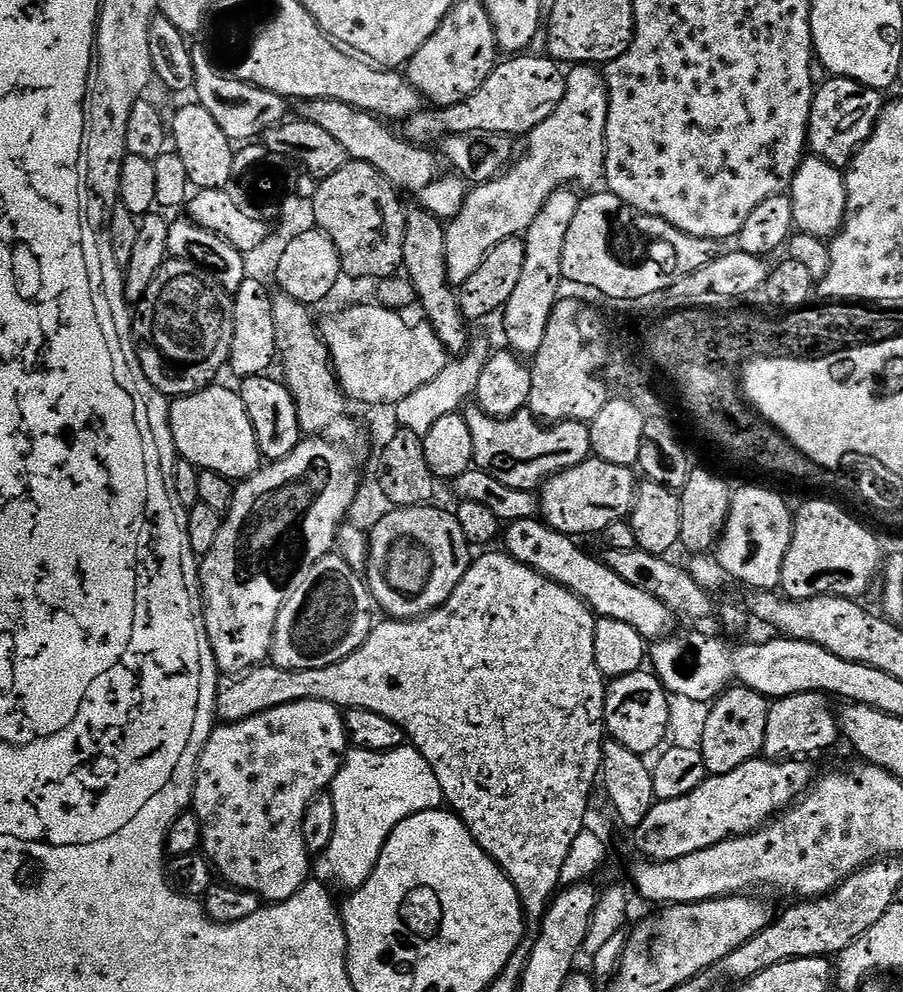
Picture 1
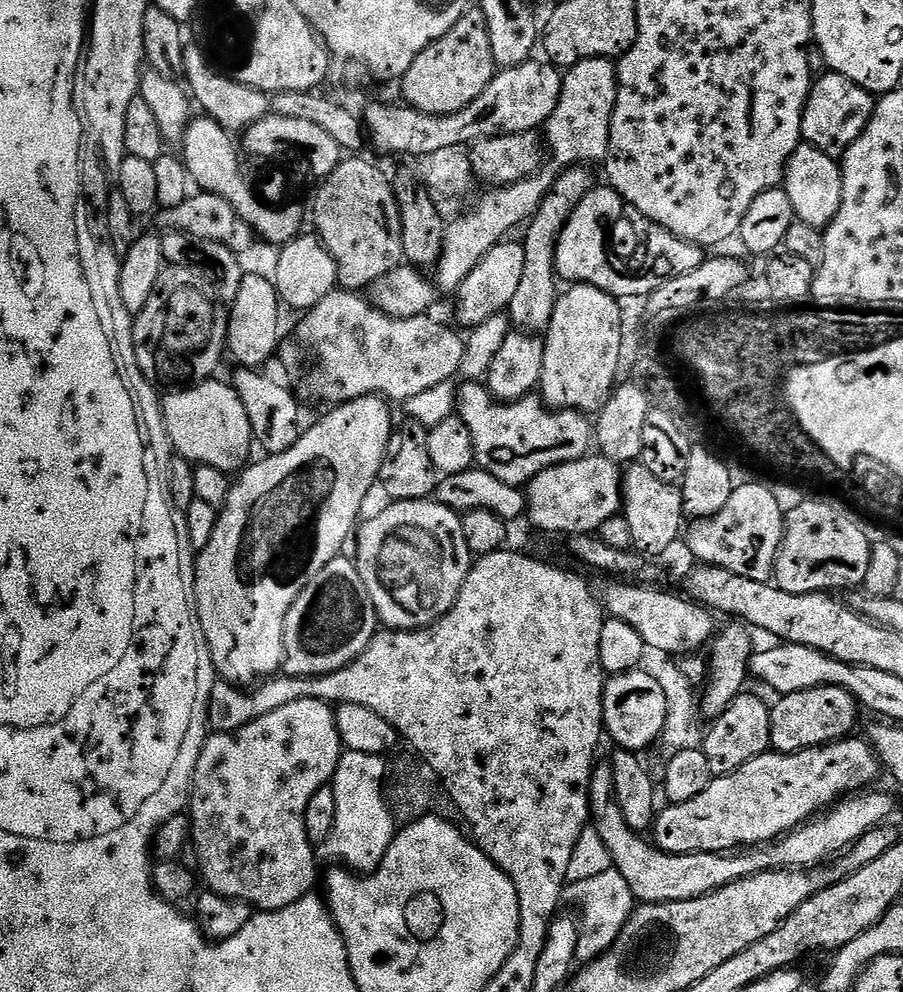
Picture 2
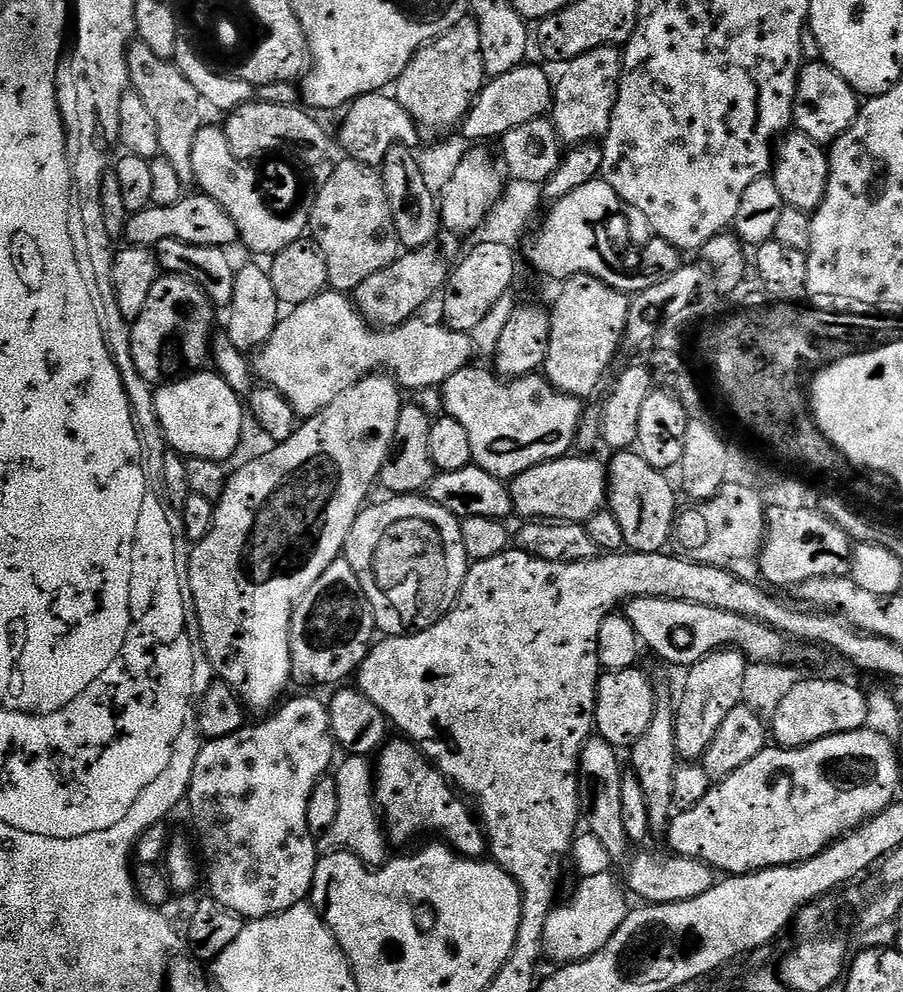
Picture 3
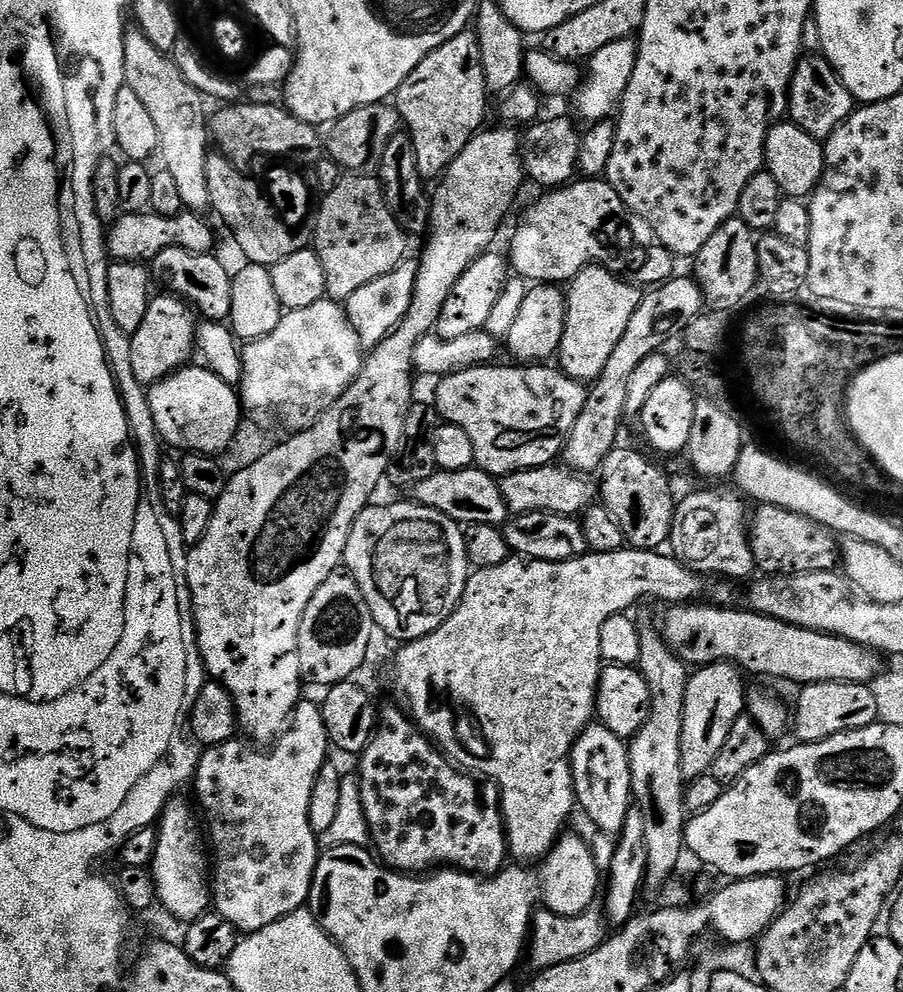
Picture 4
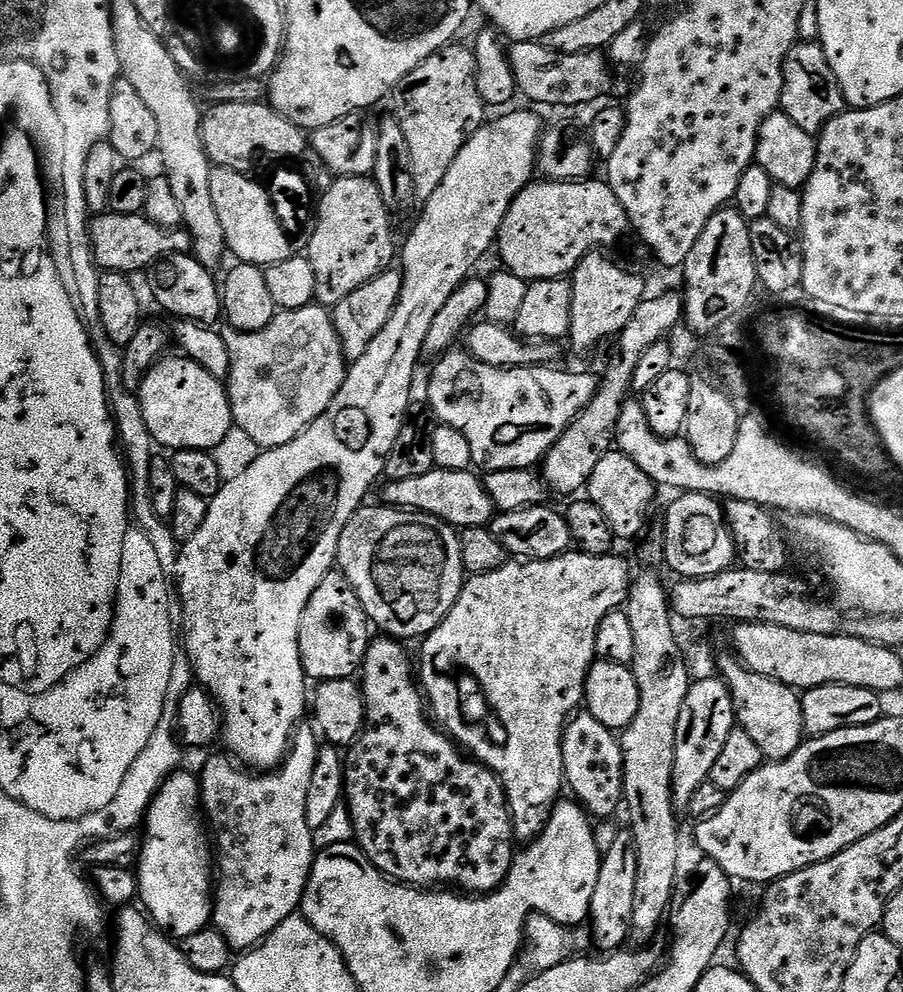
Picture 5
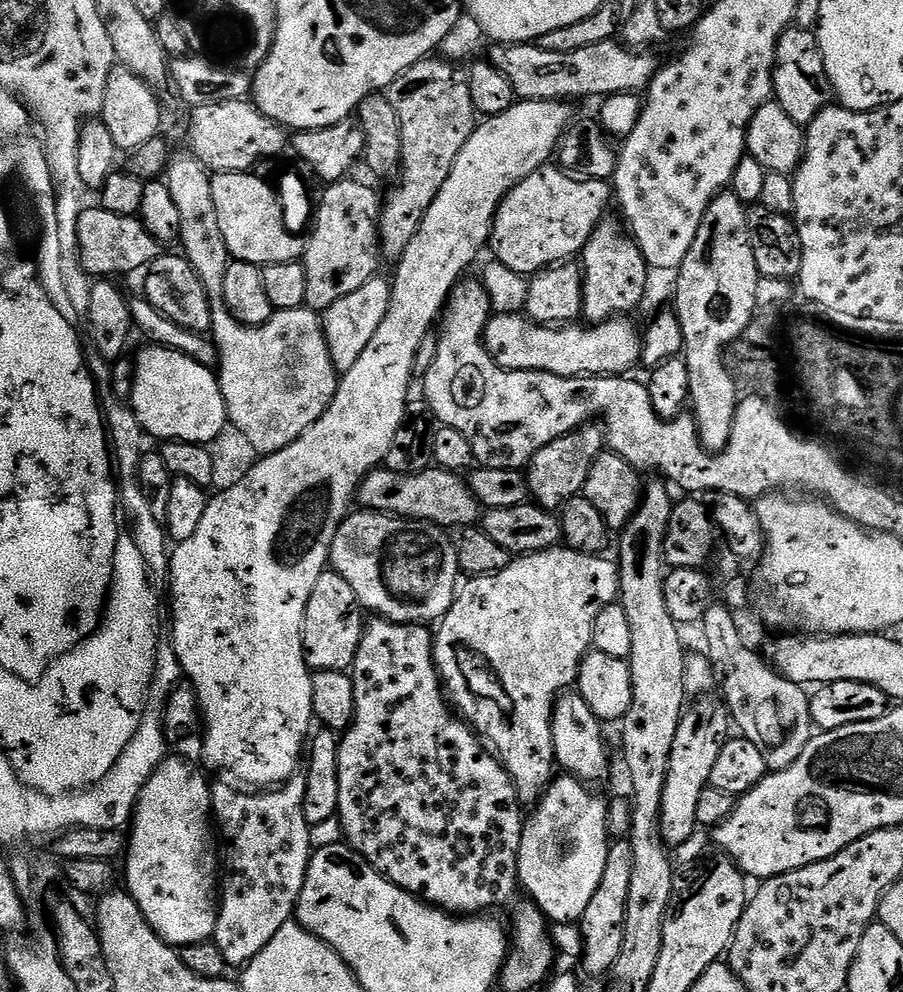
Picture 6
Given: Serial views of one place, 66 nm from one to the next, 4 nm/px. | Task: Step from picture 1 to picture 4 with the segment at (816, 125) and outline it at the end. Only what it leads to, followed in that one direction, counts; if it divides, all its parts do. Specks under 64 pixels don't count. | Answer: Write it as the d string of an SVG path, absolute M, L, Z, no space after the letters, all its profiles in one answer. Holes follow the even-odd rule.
M820 54L801 55L792 75L792 84L788 87L788 111L791 123L798 125L810 138L821 142L828 139L846 118L854 111L854 101L850 90L838 78L828 61Z

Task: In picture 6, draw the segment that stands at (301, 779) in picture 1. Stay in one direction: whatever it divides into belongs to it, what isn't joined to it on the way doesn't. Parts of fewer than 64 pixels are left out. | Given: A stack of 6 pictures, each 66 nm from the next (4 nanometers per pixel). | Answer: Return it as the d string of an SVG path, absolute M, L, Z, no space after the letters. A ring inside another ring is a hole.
M297 774L271 790L244 791L248 792L235 792L228 784L216 782L211 785L214 824L219 835L224 835L222 852L224 856L228 855L229 872L229 876L225 875L222 880L214 942L232 970L243 969L254 957L262 954L262 950L266 950L266 942L270 942L270 938L274 938L274 934L293 919L314 851L310 842L310 826L304 813L306 775Z

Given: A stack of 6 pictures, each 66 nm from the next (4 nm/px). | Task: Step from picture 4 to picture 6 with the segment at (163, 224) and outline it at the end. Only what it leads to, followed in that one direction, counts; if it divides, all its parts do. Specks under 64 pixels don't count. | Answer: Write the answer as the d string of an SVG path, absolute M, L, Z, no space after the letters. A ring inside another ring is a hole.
M93 206L81 216L75 217L76 246L78 263L85 273L92 278L120 278L127 272L147 269L148 265L162 255L162 246L146 230L146 226L136 216L110 214L110 210Z

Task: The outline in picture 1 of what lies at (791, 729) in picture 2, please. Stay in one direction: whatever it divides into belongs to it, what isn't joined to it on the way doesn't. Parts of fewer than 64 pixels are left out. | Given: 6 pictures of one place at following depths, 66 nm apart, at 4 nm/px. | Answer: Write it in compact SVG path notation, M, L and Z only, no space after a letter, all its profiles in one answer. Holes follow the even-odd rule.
M803 692L771 701L766 718L766 742L763 755L783 762L789 758L808 758L811 752L824 752L841 739L837 709L823 692Z

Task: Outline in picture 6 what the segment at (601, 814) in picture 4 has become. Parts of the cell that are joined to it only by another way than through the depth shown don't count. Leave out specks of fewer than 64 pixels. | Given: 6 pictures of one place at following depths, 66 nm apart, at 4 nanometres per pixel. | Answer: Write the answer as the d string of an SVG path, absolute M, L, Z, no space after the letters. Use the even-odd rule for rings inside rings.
M579 691L561 692L556 697L556 705L552 711L556 763L567 775L575 776L589 786L602 783L612 768L612 760L608 757L608 744L604 741L604 732L600 728L603 728L602 721L592 713L590 706L586 706L586 698L582 698Z

